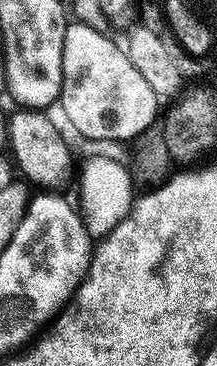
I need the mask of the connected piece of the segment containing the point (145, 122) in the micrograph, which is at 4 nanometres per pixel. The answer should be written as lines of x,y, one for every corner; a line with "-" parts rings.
77,22
67,23
66,33
64,34
64,66
62,67
62,94
60,97
60,105
62,104
62,112
66,115
66,120
79,132
82,136
87,136
90,140
130,140
133,141
135,138
142,135
142,133
148,131
148,129
155,123
153,121
159,119
160,112
158,114
158,105
160,105
160,99
157,94
153,92
152,86
144,80
144,75
140,74
139,70
133,66
129,60
127,53
117,48
116,45
110,41
111,37
105,32
97,32
91,30
90,27
84,26

